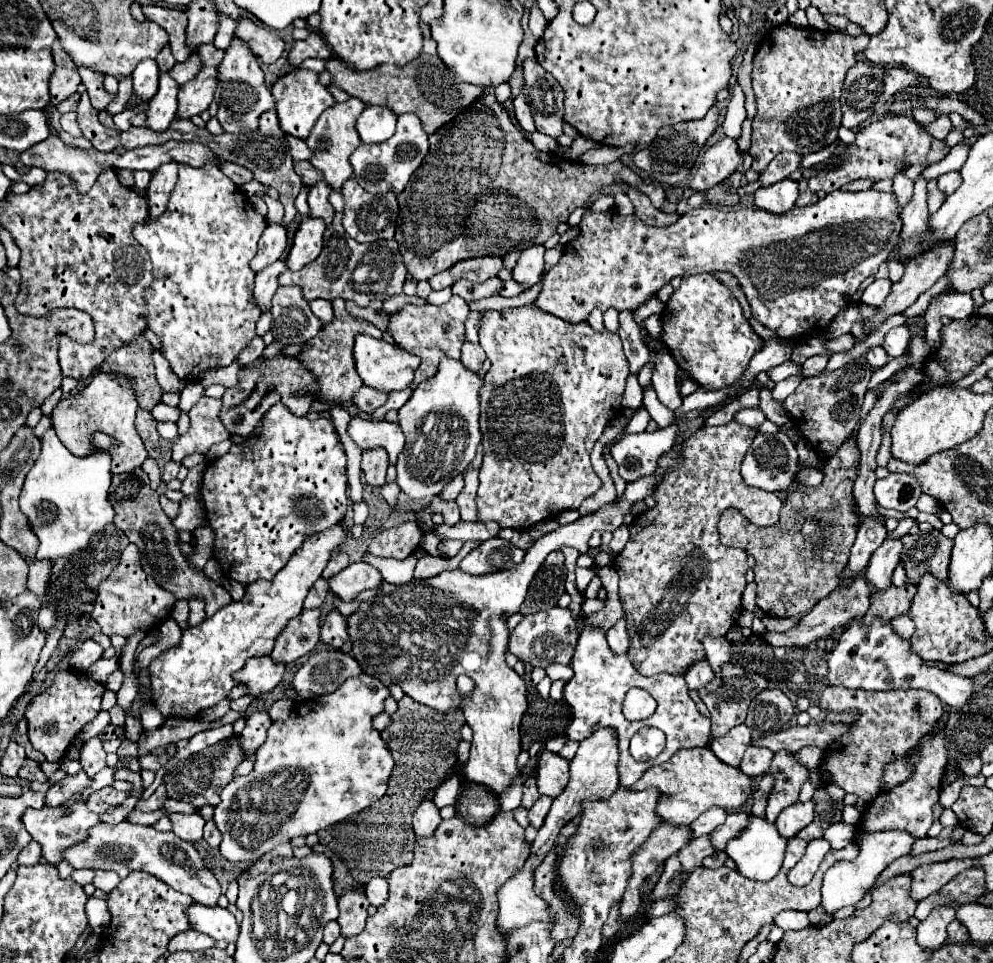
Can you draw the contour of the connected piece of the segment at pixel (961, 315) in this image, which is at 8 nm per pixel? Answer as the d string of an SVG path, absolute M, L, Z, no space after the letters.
M942 293L942 295L936 295L924 315L926 319L926 343L932 351L938 349L938 345L942 343L942 337L940 337L940 331L942 331L942 321L940 317L942 315L948 315L950 319L966 319L966 317L972 317L974 315L974 301L968 293Z

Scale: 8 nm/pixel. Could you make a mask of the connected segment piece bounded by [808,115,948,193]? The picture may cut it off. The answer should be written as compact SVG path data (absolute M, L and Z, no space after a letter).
M886 115L876 123L866 125L864 129L856 131L856 141L854 145L844 147L842 151L844 155L848 155L846 163L830 173L820 173L812 179L808 179L808 187L812 191L824 191L824 193L832 193L840 187L844 187L846 183L852 183L856 179L886 179L886 177L894 177L896 173L902 173L902 165L932 165L938 163L948 149L942 147L942 141L930 137L928 133L924 133L918 123L910 117L898 117L898 115Z

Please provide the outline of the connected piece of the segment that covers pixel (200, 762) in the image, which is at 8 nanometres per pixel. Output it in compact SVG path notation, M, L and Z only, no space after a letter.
M230 737L226 741L220 741L196 755L190 755L188 759L172 759L162 773L162 785L166 787L166 795L170 799L186 801L194 805L196 809L204 805L218 805L220 791L234 779L234 769L242 763L242 749L238 743L238 737Z

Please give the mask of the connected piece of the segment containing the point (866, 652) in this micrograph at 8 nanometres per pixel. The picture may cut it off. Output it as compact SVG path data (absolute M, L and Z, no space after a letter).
M874 619L868 627L862 621L852 621L846 633L838 639L828 659L828 685L866 691L890 691L890 689L928 689L936 693L942 703L950 707L962 707L974 693L974 681L960 677L938 667L928 667L918 655L910 651L910 641L900 639L892 625Z

